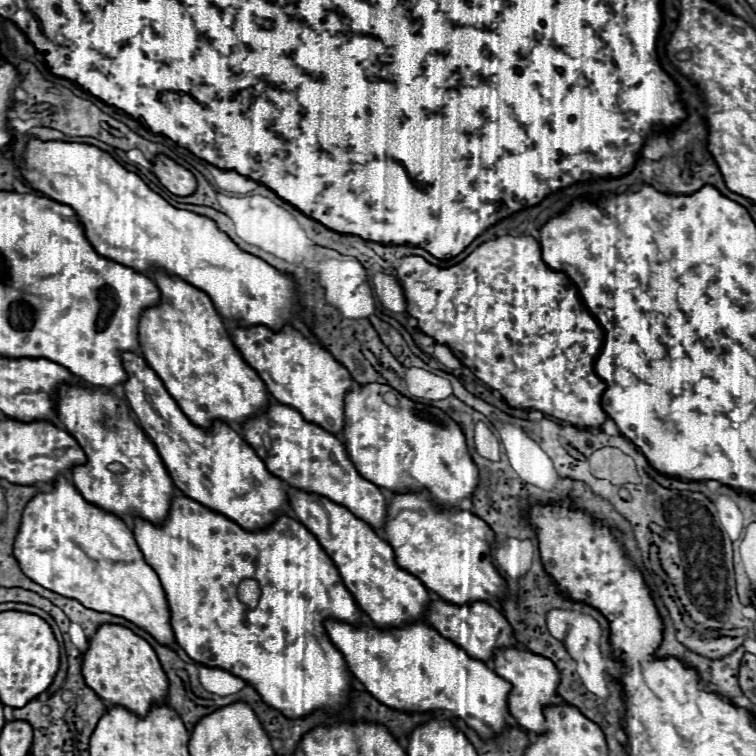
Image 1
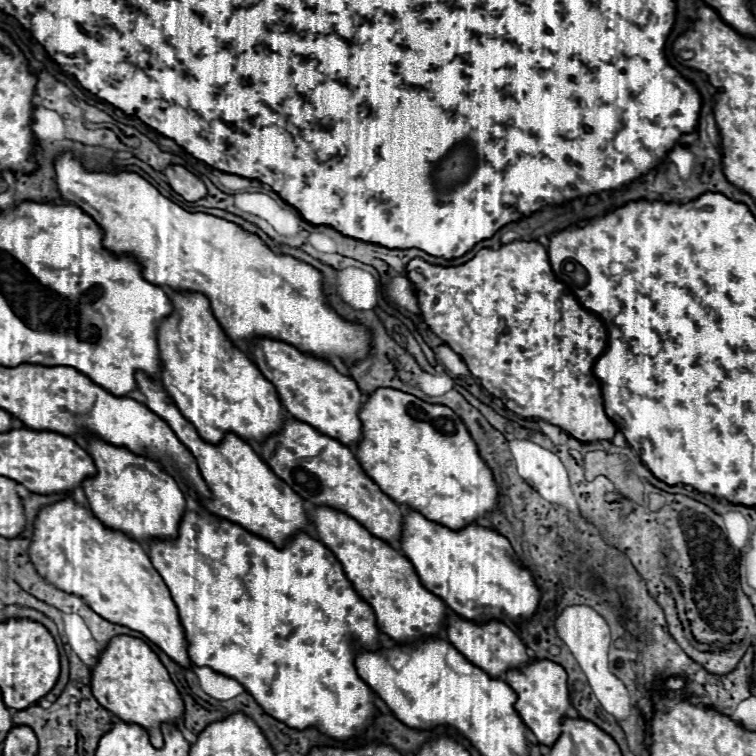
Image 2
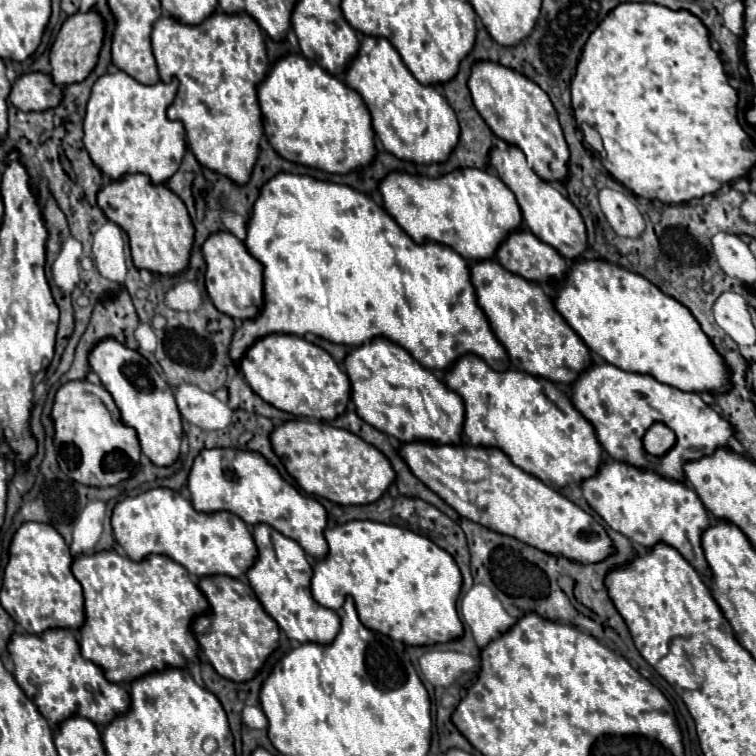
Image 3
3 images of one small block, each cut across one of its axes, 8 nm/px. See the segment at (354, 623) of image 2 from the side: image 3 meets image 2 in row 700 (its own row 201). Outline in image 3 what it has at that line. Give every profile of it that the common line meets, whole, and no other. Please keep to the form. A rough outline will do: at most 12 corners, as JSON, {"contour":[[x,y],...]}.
{"contour":[[278,174],[248,220],[268,334],[428,370],[506,348],[470,264],[350,186]]}

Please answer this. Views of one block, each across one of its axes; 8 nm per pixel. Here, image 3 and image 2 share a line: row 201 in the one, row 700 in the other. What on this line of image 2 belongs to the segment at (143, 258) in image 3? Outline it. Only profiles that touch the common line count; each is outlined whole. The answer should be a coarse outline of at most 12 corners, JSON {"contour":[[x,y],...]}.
{"contour":[[114,636],[92,668],[106,710],[146,728],[180,722],[182,698],[146,642]]}

